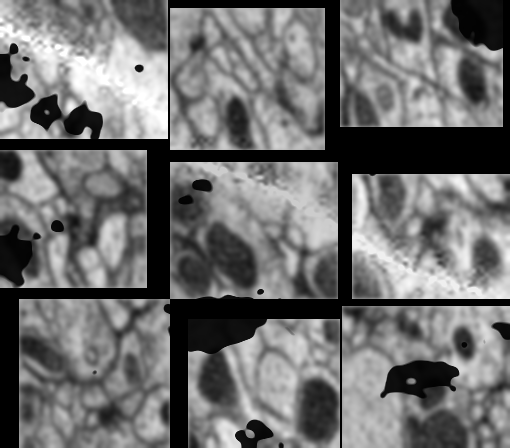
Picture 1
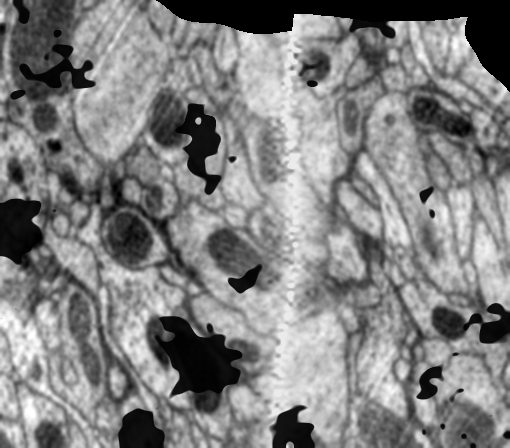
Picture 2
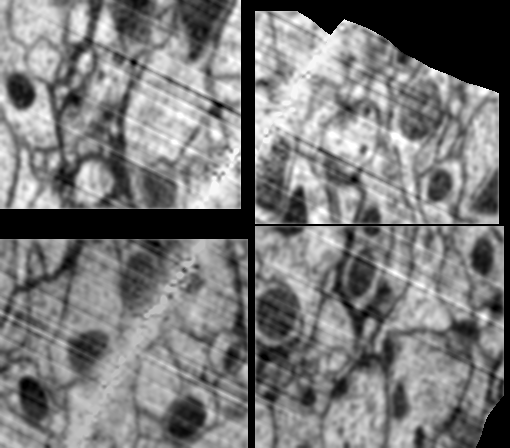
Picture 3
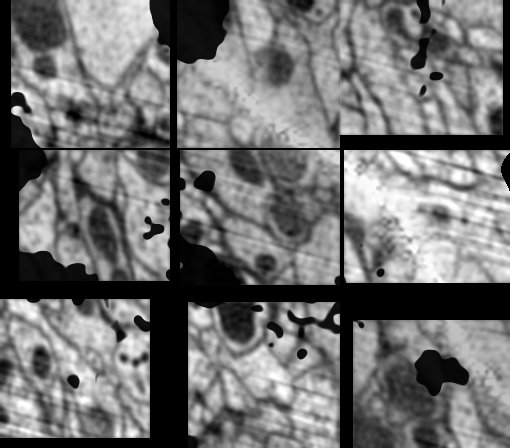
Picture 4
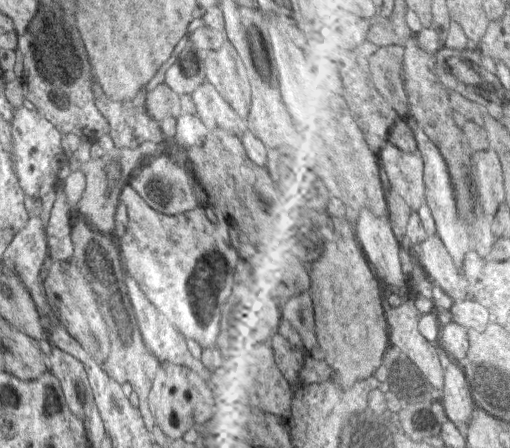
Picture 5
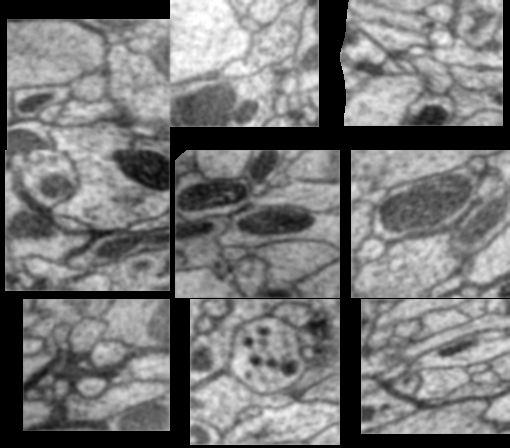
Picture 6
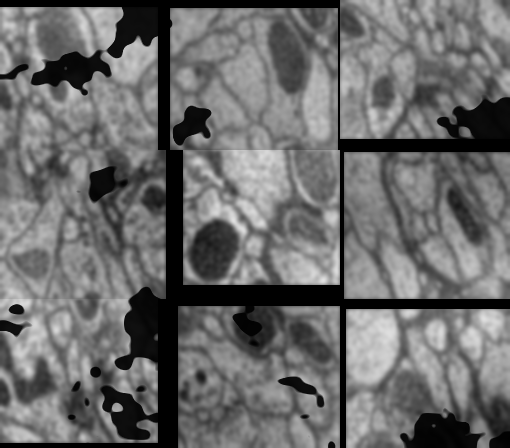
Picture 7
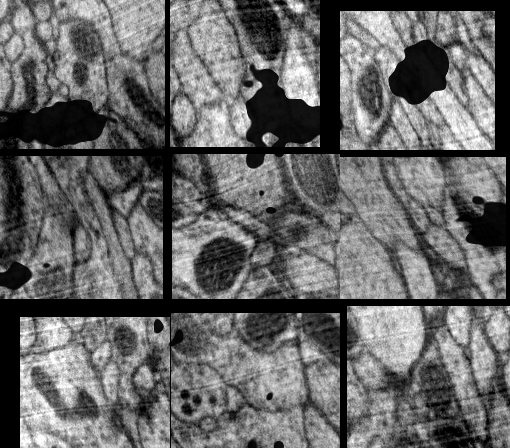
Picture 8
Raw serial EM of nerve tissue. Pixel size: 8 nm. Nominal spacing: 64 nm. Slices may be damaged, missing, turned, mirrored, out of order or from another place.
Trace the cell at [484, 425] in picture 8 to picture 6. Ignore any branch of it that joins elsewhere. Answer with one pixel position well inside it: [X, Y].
[77, 408]

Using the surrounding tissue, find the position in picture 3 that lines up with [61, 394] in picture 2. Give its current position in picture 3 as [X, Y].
[410, 213]

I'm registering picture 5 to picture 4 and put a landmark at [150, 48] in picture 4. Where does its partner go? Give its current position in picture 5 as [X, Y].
[173, 68]

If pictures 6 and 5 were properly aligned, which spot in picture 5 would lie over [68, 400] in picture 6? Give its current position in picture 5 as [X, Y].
[409, 310]

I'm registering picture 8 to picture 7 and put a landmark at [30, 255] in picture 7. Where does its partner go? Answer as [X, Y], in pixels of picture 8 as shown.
[47, 280]

